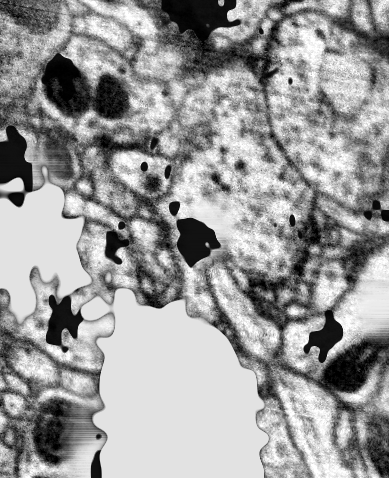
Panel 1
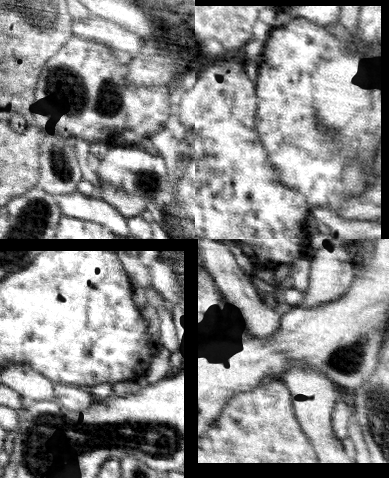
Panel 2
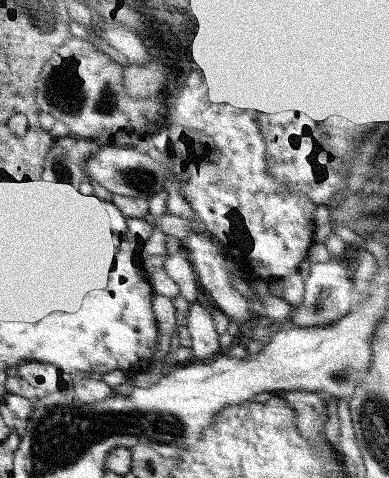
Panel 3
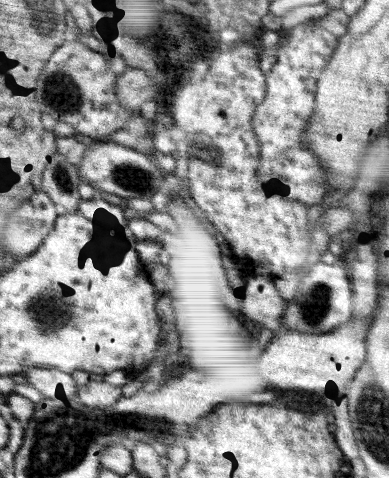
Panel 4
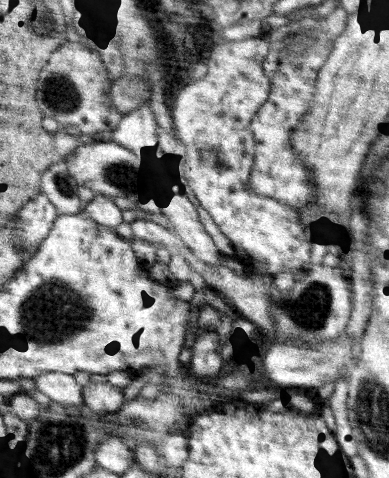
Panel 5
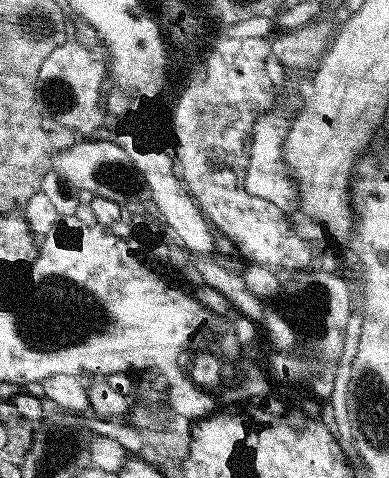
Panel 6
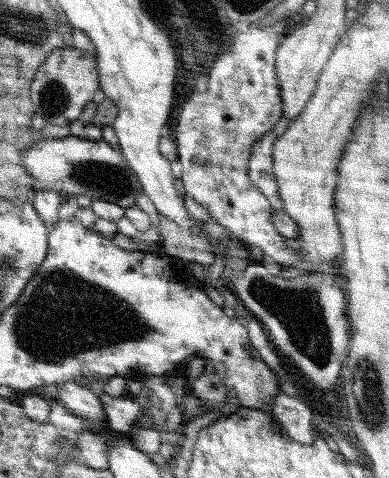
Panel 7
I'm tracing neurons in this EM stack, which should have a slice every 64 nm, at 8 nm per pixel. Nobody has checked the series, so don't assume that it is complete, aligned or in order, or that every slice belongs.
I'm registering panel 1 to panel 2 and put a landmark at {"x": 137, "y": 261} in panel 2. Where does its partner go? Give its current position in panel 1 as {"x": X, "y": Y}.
{"x": 148, "y": 249}

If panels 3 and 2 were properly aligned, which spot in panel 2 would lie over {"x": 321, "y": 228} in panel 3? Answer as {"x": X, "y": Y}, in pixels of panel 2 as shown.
{"x": 313, "y": 234}

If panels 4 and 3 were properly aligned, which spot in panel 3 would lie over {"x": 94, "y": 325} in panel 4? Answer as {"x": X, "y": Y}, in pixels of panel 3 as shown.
{"x": 94, "y": 325}

